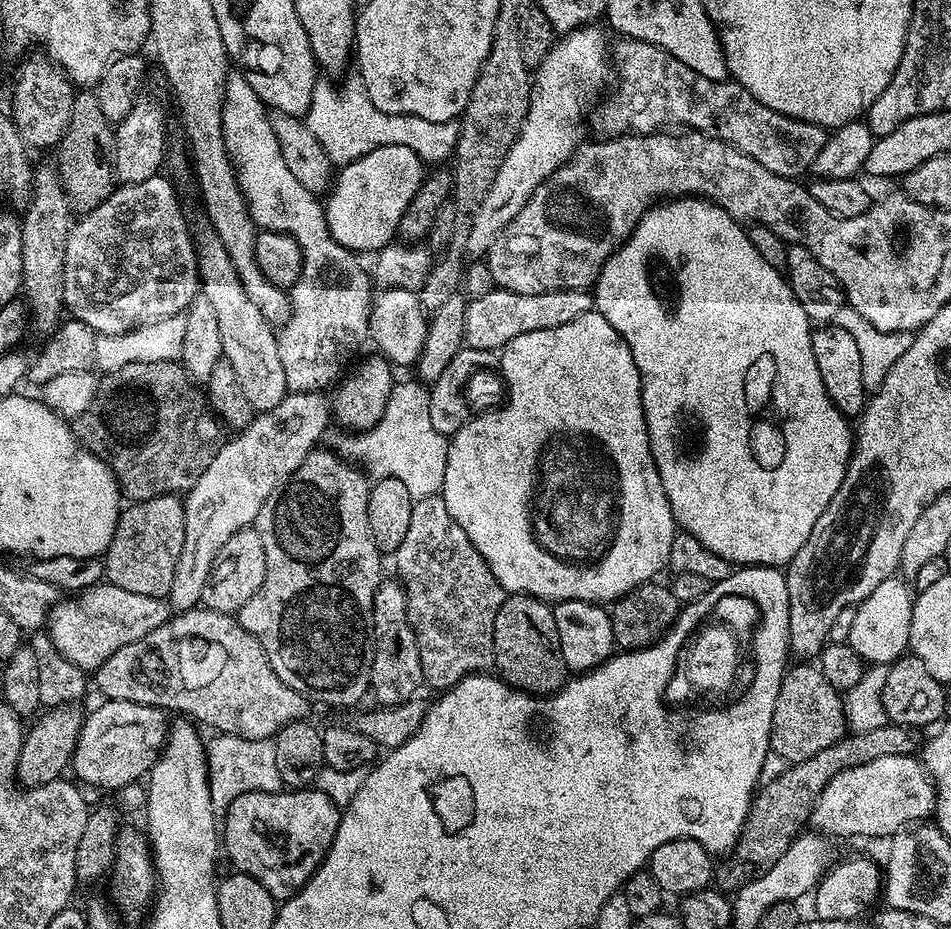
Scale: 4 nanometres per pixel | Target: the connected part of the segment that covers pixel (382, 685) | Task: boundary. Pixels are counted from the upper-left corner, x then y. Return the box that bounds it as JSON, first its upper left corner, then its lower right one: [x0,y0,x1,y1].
[371,579,424,706]

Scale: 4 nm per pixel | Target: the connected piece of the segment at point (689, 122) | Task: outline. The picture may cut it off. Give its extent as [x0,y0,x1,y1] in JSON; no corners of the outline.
[600,38,830,178]

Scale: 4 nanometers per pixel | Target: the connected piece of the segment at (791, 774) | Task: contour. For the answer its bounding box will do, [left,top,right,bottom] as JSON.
[723,722,921,889]

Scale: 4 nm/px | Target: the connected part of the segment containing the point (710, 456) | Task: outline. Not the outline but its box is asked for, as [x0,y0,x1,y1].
[594,196,854,566]

